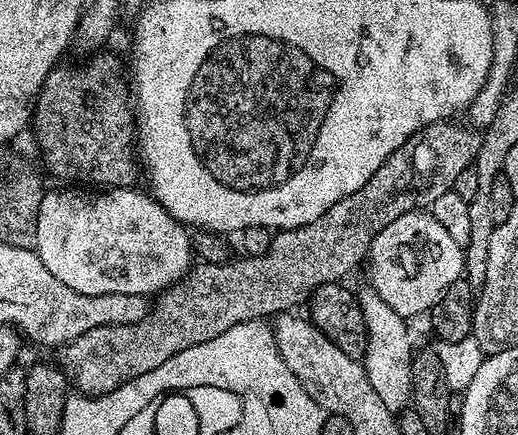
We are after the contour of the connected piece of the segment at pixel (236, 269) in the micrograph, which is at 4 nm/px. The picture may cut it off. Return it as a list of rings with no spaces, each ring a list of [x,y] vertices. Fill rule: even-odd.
[[[449,120],[437,121],[434,125],[425,125],[419,133],[413,133],[397,151],[352,195],[340,199],[340,203],[332,203],[320,219],[312,219],[312,223],[304,223],[295,229],[284,229],[273,234],[270,249],[260,257],[243,256],[243,261],[217,265],[216,263],[198,263],[187,268],[186,276],[174,285],[157,294],[152,308],[143,321],[137,325],[105,325],[92,327],[84,335],[72,339],[67,345],[57,346],[56,364],[66,372],[73,388],[87,397],[102,397],[119,389],[134,377],[148,375],[148,371],[156,371],[160,363],[168,363],[172,355],[184,351],[188,347],[196,347],[200,343],[208,343],[208,339],[216,339],[216,335],[224,335],[228,327],[236,327],[240,323],[273,319],[280,313],[297,310],[297,305],[305,306],[310,296],[324,283],[341,282],[358,264],[365,262],[372,239],[388,223],[400,219],[400,215],[415,212],[419,207],[430,207],[440,195],[452,190],[456,177],[466,168],[473,166],[480,151],[483,134],[473,128],[462,125],[450,125]]]

